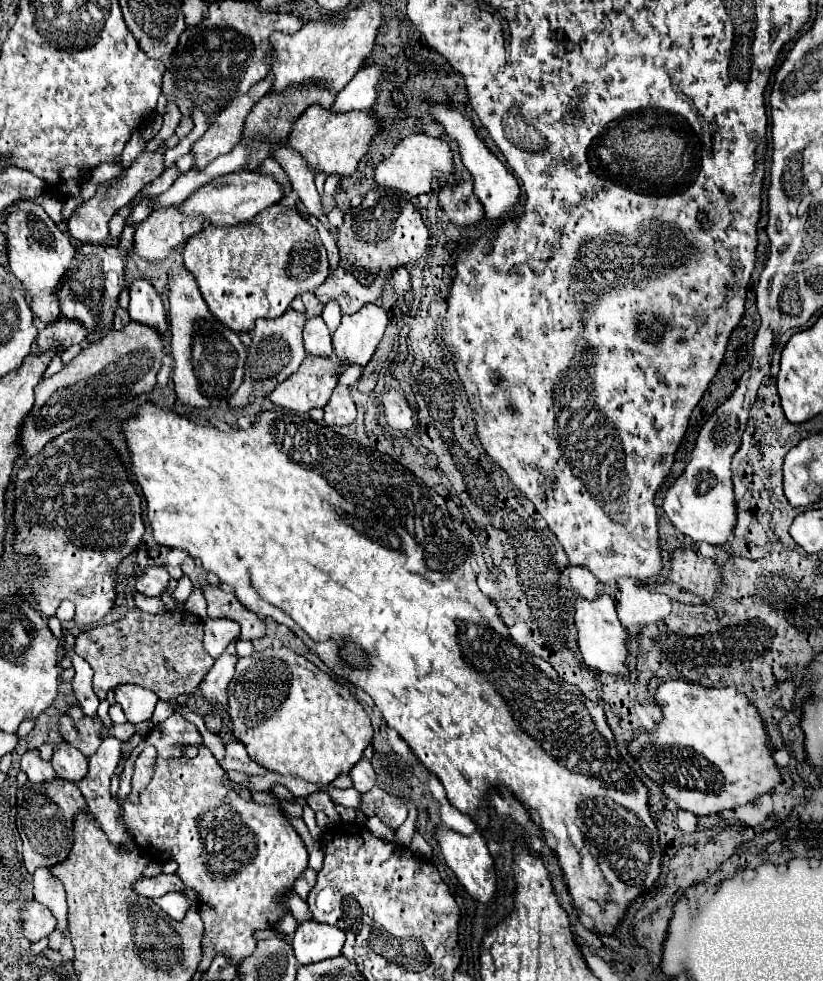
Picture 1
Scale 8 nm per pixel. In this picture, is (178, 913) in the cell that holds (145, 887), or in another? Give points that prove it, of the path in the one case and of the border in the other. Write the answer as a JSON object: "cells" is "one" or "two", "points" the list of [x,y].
{"cells":"two","points":[[154,901],[167,893],[177,892],[188,897],[191,904]]}

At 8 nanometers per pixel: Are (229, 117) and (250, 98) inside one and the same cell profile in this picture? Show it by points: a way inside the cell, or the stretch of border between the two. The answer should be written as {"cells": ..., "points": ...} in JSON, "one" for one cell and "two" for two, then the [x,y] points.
{"cells":"one","points":[[238,107]]}

